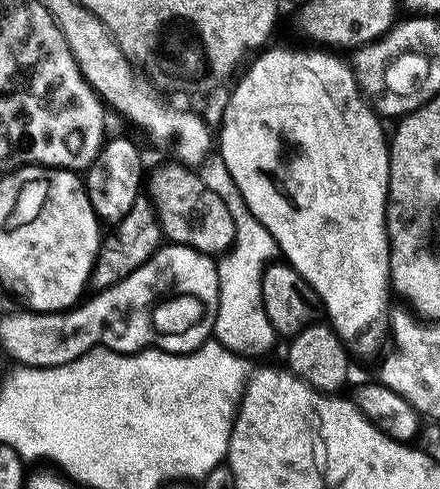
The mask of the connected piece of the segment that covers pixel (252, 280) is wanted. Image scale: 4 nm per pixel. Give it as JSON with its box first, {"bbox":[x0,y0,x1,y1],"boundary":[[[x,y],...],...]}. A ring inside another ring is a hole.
{"bbox":[200,156,280,360],"boundary":[[[221,156],[203,158],[200,173],[204,185],[212,188],[212,192],[216,192],[220,200],[224,200],[224,208],[228,208],[234,221],[234,242],[231,243],[230,249],[225,251],[218,268],[218,311],[213,337],[232,353],[254,360],[257,359],[257,354],[268,353],[276,341],[274,329],[268,320],[268,312],[264,312],[262,277],[271,263],[279,257],[280,251],[268,228],[264,228],[264,224],[260,224],[256,216],[252,216],[248,204],[244,204]]]}

